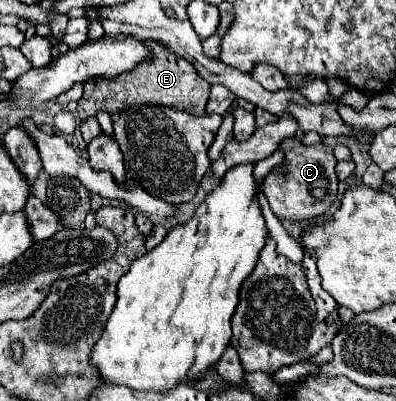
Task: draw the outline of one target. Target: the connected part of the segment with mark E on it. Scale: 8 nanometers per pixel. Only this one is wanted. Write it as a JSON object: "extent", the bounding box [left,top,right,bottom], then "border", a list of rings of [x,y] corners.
{"extent":[77,40,211,120],"border":[[[147,40],[145,48],[151,50],[149,60],[139,62],[133,70],[123,72],[115,78],[91,78],[85,82],[85,94],[77,102],[77,112],[81,120],[87,116],[95,116],[97,110],[119,112],[131,104],[167,104],[173,108],[183,108],[187,112],[195,112],[199,116],[205,114],[205,104],[209,100],[211,84],[207,84],[189,60],[173,54],[165,44]]]}

